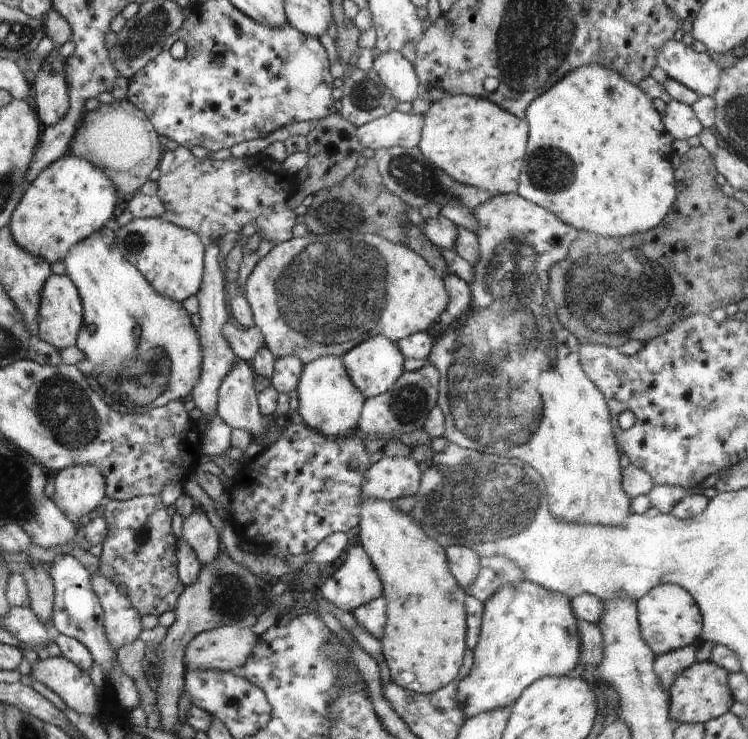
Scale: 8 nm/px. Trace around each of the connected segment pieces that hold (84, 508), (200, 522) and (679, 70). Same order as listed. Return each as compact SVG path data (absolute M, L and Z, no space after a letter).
M76 465L61 470L55 476L55 493L52 497L57 507L74 523L96 510L107 496L106 475L94 465Z
M199 508L183 520L184 540L194 549L198 560L203 567L217 562L221 555L220 538L214 527L210 524L206 512Z
M673 38L659 50L657 66L660 66L668 77L687 86L700 97L713 96L722 72L711 55L696 52L690 45Z

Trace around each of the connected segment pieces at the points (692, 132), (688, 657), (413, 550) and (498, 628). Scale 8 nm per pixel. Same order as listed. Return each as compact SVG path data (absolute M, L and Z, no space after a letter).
M671 100L666 103L664 115L661 116L665 129L675 139L683 141L698 136L703 130L702 123L690 105Z
M701 641L687 647L655 656L653 669L659 678L660 688L668 695L674 681L696 662L696 651Z
M363 496L360 507L360 542L383 582L387 618L382 637L382 652L390 669L390 678L398 686L420 694L430 694L457 680L467 635L466 594L448 566L445 548L430 538L408 514L397 511L391 502Z
M526 579L514 585L502 585L485 603L479 639L473 651L473 663L468 673L457 683L456 698L467 719L489 710L502 709L515 700L535 680L544 677L566 677L576 668L581 651L579 619L570 606L570 598L554 593Z

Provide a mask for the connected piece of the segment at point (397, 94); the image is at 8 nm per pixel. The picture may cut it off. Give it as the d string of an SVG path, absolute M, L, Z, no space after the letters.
M400 51L378 52L373 69L381 87L386 87L397 102L414 102L420 94L419 78L413 64Z

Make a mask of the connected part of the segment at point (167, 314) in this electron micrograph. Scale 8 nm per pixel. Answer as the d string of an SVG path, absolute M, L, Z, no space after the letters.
M117 219L108 221L102 230L97 230L91 237L80 241L78 245L74 245L63 260L67 275L72 282L78 287L79 294L83 303L83 326L80 329L76 346L85 354L87 362L91 369L84 374L88 374L88 378L92 378L92 390L97 390L112 407L112 410L120 411L122 414L136 414L156 407L166 406L170 401L177 401L184 398L193 391L194 386L198 384L201 371L201 346L199 343L199 334L194 325L188 311L182 306L182 303L174 299L158 294L150 283L144 278L144 275L120 252L118 248L118 239L116 231L120 228Z

